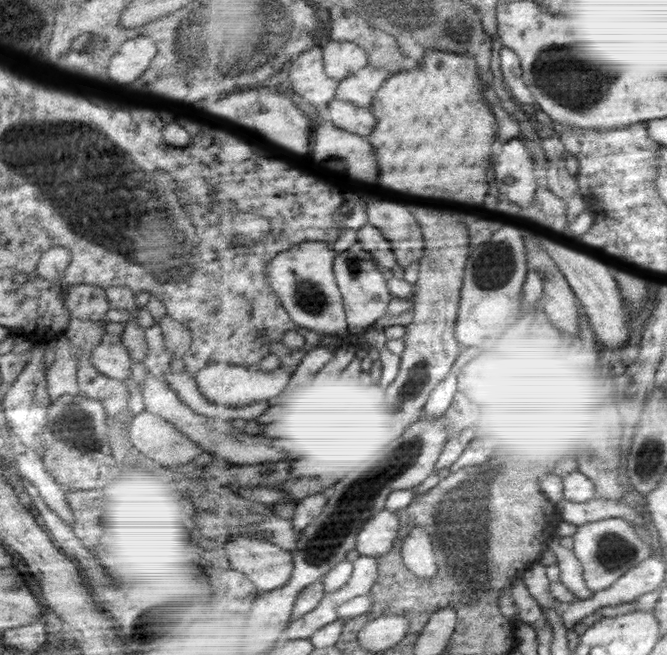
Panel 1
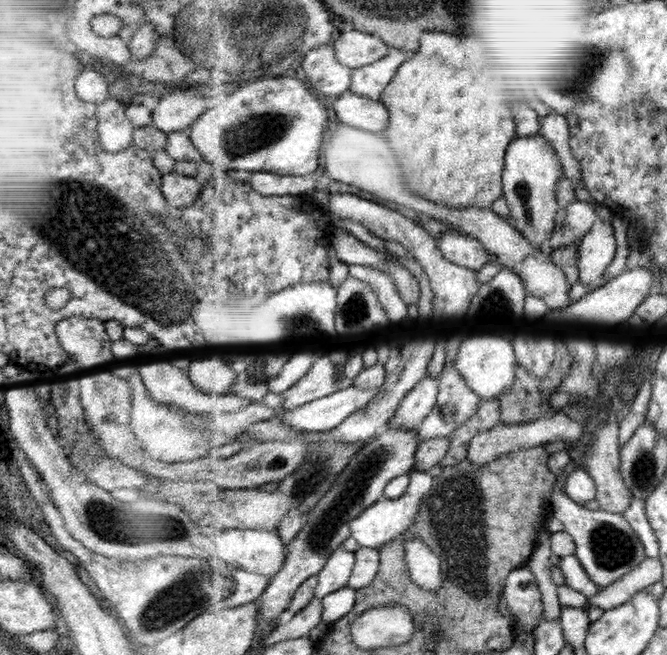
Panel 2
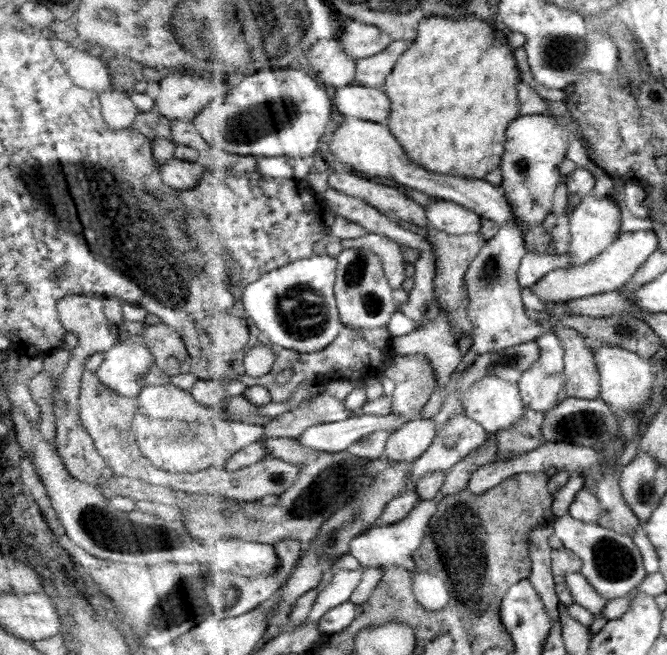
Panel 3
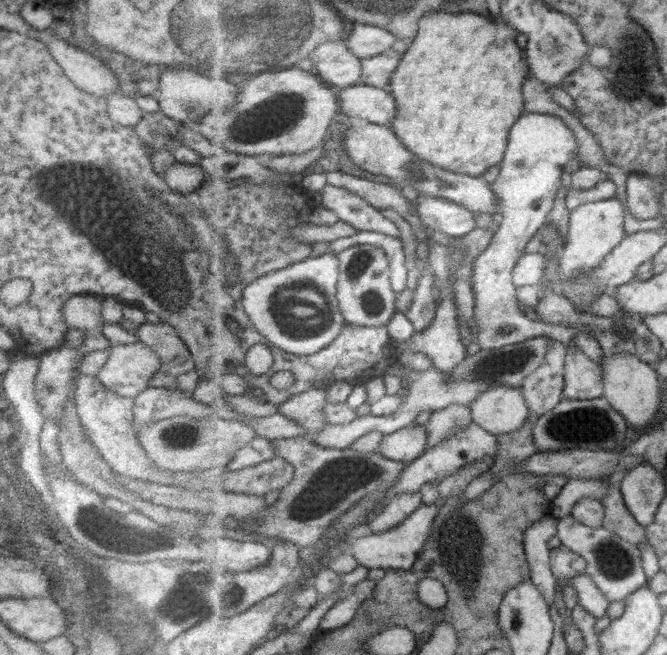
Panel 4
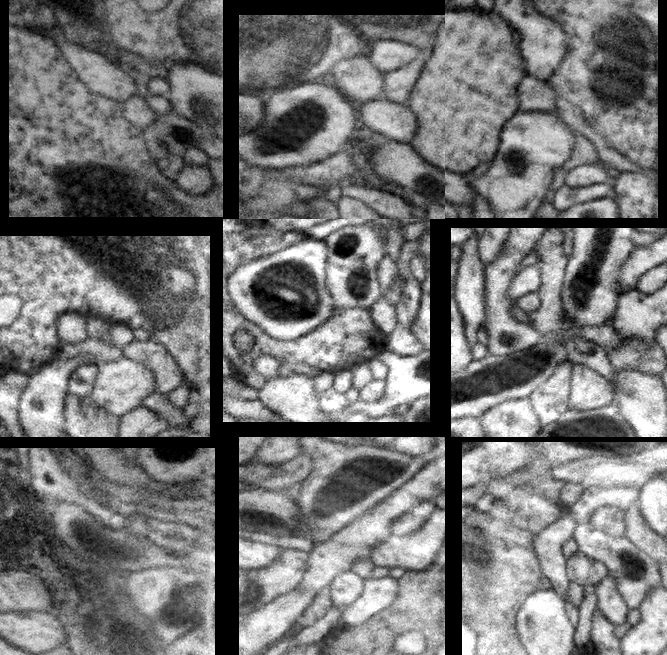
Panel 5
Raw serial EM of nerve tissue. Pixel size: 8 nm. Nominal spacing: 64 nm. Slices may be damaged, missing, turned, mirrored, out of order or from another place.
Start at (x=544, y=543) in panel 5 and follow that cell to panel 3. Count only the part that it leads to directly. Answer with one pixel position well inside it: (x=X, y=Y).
(x=544, y=580)

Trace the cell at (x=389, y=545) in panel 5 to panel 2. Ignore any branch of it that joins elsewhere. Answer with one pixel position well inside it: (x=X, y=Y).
(x=386, y=521)

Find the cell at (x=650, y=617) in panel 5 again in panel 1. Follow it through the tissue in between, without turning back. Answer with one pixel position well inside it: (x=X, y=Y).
(x=615, y=646)

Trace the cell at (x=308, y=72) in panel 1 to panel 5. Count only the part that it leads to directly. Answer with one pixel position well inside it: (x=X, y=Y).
(x=358, y=78)

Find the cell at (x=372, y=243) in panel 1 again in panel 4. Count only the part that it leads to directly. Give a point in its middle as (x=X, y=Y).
(x=397, y=254)

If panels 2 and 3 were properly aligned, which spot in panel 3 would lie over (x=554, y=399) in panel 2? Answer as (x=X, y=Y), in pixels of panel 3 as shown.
(x=556, y=424)

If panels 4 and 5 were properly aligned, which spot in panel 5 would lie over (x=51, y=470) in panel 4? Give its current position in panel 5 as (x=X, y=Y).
(x=43, y=481)

